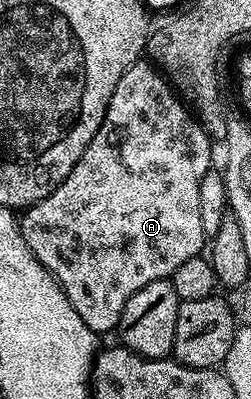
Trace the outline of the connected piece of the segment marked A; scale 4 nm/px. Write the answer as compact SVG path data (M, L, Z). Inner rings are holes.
M137 61L122 73L114 93L110 97L110 105L104 114L102 125L98 133L90 141L90 145L84 150L84 156L70 169L66 181L54 189L42 201L38 201L33 207L27 208L19 216L20 232L26 237L26 245L30 245L30 253L38 257L38 261L45 267L59 283L60 288L66 293L70 305L74 305L78 317L86 321L91 331L103 333L103 331L115 332L120 325L122 309L138 289L146 289L150 281L159 279L171 280L174 269L178 265L190 261L190 257L201 254L206 247L206 236L202 229L202 216L198 213L198 185L202 185L202 177L213 166L212 163L213 140L208 138L207 131L200 126L194 118L193 112L182 102L179 95L170 86L167 78L151 62Z

